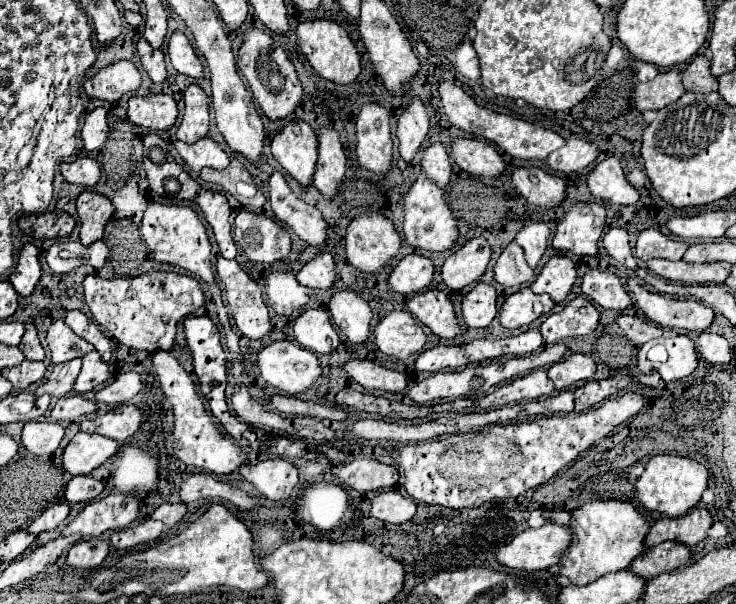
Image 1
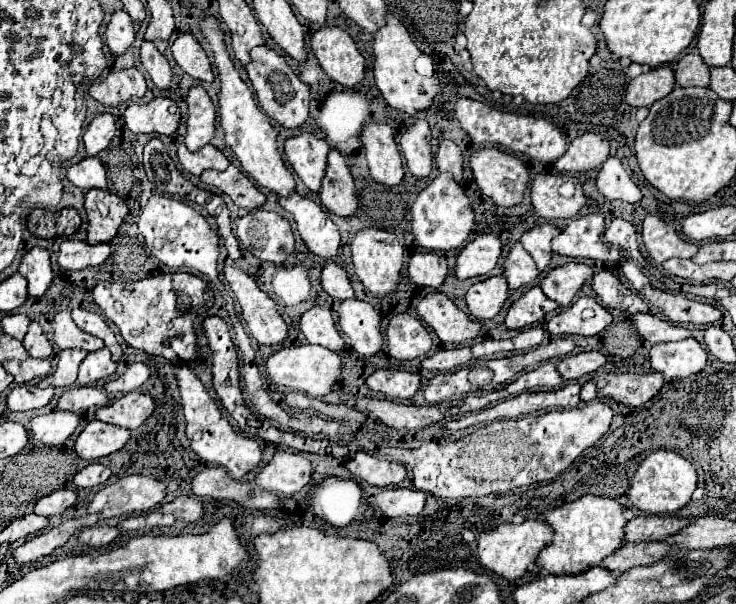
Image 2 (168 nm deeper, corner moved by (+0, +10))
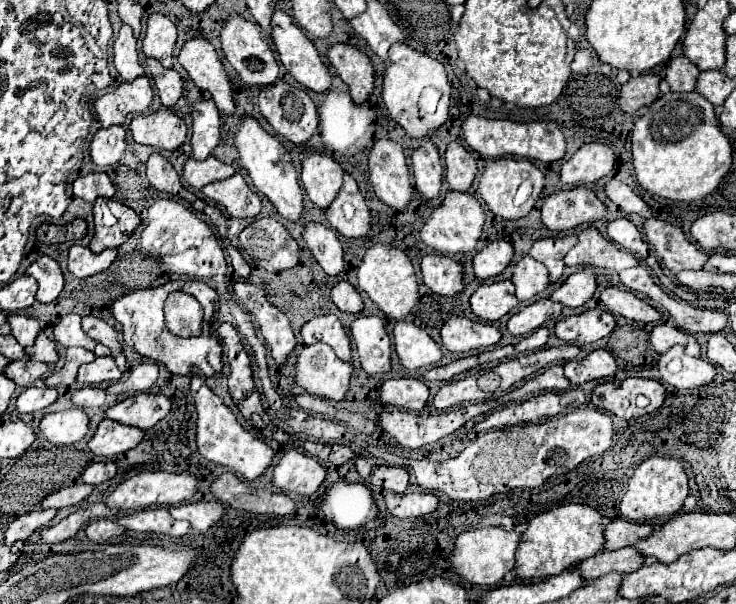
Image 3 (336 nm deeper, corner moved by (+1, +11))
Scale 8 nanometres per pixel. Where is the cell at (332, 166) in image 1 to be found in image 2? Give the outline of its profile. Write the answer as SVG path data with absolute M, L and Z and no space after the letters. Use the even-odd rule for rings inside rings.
M337 150L329 152L329 170L325 174L319 198L329 212L341 218L349 218L357 210L357 190L345 164L345 158L337 154Z

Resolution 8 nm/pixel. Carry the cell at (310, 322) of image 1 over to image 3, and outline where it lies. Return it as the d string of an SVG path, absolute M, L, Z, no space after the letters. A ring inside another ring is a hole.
M320 315L320 317L310 319L302 327L302 339L306 345L312 345L316 341L330 345L336 351L336 355L344 361L348 361L352 357L348 335L344 333L340 319L336 315Z

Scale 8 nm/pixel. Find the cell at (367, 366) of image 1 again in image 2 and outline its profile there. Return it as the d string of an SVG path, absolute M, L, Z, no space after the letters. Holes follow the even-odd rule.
M383 368L383 370L375 370L367 378L367 386L375 392L381 392L385 398L411 400L421 386L421 376L413 372Z

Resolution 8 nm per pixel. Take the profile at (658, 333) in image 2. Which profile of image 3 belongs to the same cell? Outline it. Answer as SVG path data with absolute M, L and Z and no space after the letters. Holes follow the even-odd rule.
M658 323L652 331L650 331L650 343L654 345L654 349L658 353L664 353L668 351L672 345L682 345L686 349L688 355L694 355L694 357L700 357L700 345L698 341L694 339L694 335L682 331L682 329L676 329L668 323Z

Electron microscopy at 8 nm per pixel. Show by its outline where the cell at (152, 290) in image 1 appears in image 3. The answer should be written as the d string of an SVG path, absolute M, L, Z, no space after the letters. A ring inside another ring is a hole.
M168 281L166 285L160 285L160 287L154 287L154 289L138 289L138 291L132 291L132 293L126 293L126 295L114 299L114 303L110 305L110 311L112 311L114 319L122 325L124 341L130 347L134 347L140 355L164 363L174 375L194 375L196 371L202 371L206 377L212 377L222 369L220 343L208 331L204 331L198 337L184 339L184 337L172 335L166 329L162 305L164 305L166 297L172 291L184 291L184 293L194 295L198 299L198 303L202 305L202 309L204 309L204 321L210 323L214 307L218 303L218 293L212 287L208 287L206 283L202 283L202 281Z

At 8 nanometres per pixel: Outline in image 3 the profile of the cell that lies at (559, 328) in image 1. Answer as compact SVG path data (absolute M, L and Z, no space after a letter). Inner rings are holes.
M588 309L580 315L570 315L570 317L562 317L556 327L554 333L558 339L572 343L572 341L580 341L580 343L594 343L602 337L606 337L612 329L616 327L616 317L612 313L606 313L602 309Z

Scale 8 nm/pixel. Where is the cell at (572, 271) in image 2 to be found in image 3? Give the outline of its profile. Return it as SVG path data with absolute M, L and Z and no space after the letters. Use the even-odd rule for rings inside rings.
M580 267L576 273L566 277L566 281L556 287L548 299L558 301L566 307L580 307L584 305L596 289L596 275L592 267Z

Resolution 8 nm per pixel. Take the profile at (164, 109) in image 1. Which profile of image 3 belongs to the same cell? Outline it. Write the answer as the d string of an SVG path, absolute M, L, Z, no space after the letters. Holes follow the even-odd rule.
M160 107L154 113L134 117L130 131L136 143L152 145L156 149L174 151L186 139L186 123L168 107Z

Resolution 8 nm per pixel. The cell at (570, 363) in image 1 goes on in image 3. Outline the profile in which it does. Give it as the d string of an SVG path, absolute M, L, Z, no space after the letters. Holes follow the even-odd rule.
M596 349L580 361L564 363L564 371L566 371L566 377L572 383L572 387L578 387L584 381L604 379L604 377L614 375L616 361L606 349Z

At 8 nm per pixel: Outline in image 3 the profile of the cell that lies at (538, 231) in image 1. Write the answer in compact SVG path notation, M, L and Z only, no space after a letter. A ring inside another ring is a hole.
M570 233L566 237L544 237L544 239L536 239L528 253L536 261L546 265L546 269L550 273L550 281L558 281L564 273L564 261L562 259L574 243L576 243L574 233Z

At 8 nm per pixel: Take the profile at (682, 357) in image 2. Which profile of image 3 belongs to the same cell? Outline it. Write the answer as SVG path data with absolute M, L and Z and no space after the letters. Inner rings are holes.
M674 345L668 353L662 353L658 359L658 369L662 381L676 389L694 389L706 385L714 379L714 365L702 357L690 357L684 353L684 347Z

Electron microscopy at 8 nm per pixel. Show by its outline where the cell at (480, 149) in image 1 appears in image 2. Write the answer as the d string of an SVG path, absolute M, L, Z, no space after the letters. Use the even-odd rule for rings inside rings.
M481 148L471 154L469 166L473 170L473 176L481 194L491 198L497 206L513 208L523 202L523 194L531 182L531 174L529 174L529 166L521 158L507 154L503 150L497 150L497 148Z

